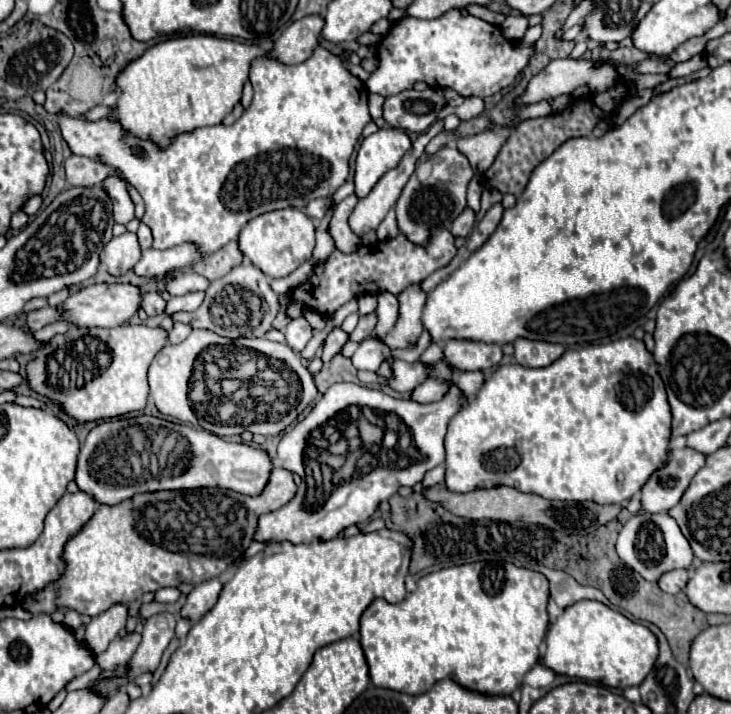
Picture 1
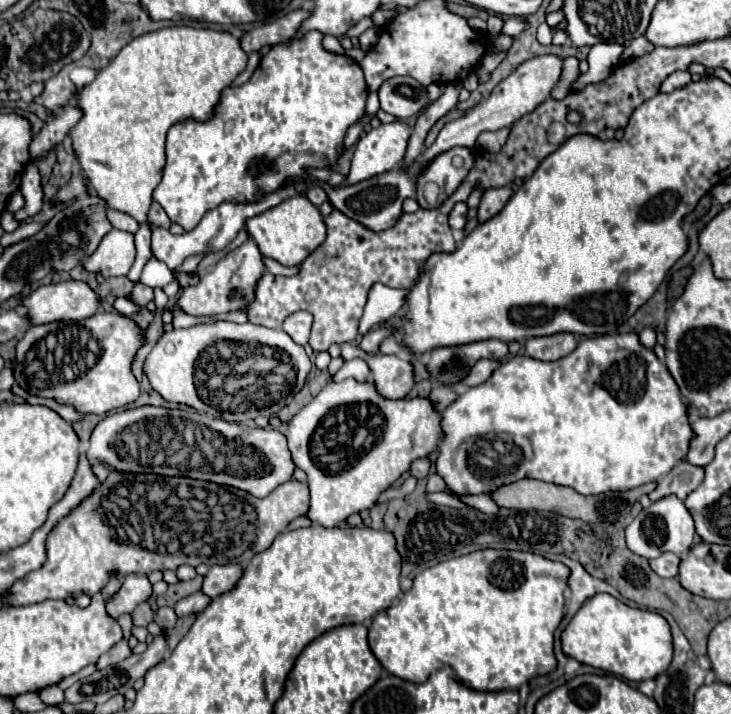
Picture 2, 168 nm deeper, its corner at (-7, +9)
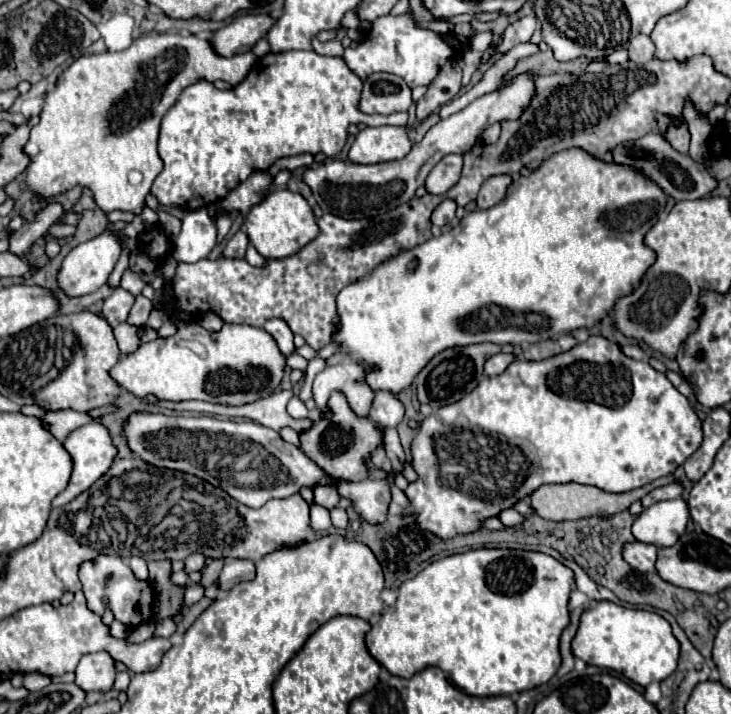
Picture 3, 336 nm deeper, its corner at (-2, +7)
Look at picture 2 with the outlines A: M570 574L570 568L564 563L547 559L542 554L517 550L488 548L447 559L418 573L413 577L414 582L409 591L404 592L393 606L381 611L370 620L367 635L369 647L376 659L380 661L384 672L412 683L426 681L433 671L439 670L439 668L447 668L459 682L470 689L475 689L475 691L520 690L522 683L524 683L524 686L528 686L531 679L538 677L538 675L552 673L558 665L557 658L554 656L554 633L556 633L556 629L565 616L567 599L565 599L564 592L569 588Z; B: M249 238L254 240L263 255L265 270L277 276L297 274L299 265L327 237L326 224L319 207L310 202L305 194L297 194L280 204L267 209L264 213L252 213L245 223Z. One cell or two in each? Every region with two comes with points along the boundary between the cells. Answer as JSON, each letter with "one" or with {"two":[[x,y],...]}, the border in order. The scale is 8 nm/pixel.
{"A":"one","B":{"two":[[263,258],[268,256],[283,264],[298,266]]}}

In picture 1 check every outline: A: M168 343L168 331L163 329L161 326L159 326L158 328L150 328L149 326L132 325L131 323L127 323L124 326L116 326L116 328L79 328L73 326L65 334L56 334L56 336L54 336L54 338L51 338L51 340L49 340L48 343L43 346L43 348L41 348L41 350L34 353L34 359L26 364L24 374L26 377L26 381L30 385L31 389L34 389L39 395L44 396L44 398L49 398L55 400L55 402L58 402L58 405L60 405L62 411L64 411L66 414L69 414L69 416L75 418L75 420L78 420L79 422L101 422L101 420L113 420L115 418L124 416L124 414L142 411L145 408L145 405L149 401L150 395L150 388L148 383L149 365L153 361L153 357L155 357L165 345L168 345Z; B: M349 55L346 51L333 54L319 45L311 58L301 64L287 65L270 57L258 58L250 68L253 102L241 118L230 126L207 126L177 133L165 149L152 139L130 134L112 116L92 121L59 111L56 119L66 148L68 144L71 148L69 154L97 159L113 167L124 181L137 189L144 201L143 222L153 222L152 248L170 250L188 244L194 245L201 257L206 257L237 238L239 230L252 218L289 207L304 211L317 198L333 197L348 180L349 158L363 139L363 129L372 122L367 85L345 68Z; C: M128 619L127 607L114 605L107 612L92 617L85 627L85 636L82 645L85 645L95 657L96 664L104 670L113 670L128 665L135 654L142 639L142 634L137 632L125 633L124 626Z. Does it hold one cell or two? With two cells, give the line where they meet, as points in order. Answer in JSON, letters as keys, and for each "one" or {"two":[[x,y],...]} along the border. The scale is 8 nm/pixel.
{"A":"one","B":"one","C":{"two":[[123,632],[108,645],[95,657]]}}

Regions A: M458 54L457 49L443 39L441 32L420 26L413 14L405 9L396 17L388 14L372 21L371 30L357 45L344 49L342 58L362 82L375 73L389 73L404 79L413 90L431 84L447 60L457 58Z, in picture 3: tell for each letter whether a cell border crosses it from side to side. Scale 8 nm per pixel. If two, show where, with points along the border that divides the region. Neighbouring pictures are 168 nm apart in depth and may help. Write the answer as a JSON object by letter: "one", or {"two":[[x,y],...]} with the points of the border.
{"A":"one"}

